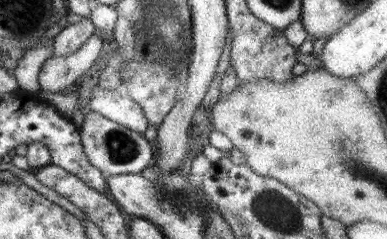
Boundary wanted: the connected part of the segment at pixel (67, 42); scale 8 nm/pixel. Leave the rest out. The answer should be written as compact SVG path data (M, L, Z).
M88 17L82 18L77 24L66 26L53 38L51 56L64 57L73 54L86 42L86 38L92 36L94 30Z

